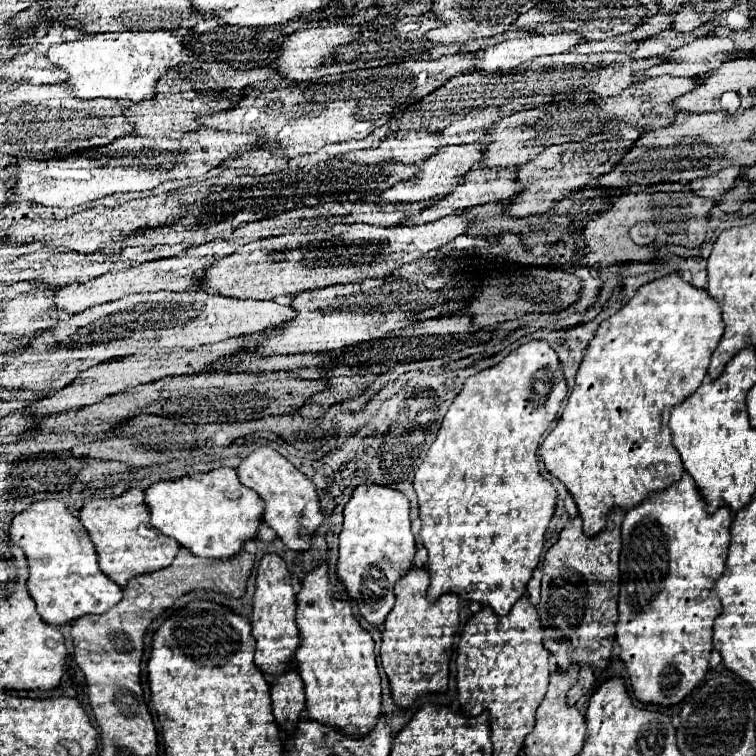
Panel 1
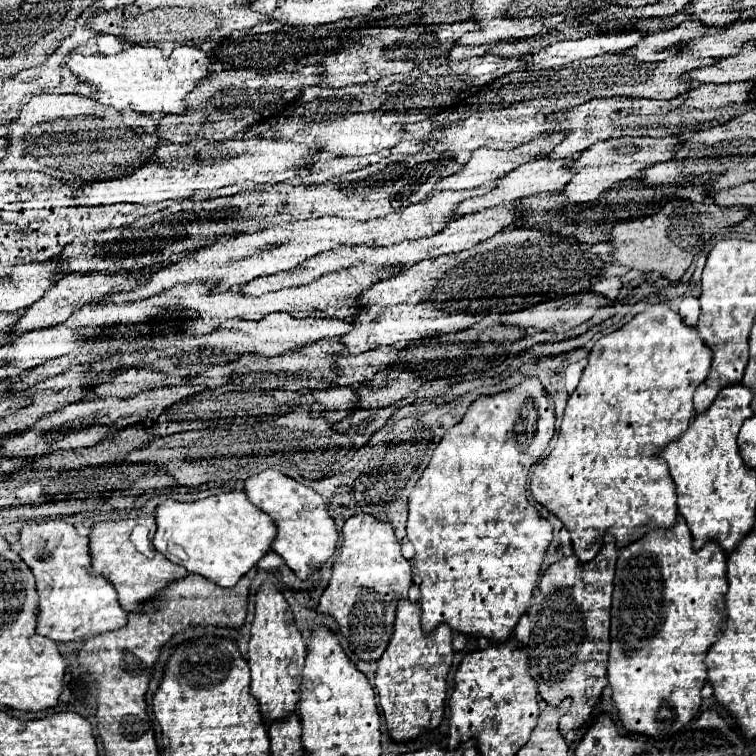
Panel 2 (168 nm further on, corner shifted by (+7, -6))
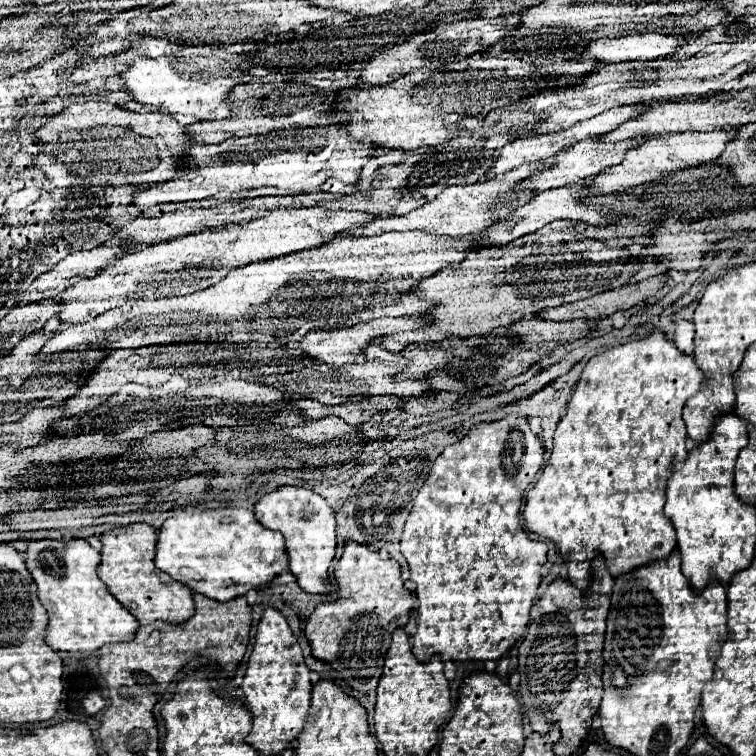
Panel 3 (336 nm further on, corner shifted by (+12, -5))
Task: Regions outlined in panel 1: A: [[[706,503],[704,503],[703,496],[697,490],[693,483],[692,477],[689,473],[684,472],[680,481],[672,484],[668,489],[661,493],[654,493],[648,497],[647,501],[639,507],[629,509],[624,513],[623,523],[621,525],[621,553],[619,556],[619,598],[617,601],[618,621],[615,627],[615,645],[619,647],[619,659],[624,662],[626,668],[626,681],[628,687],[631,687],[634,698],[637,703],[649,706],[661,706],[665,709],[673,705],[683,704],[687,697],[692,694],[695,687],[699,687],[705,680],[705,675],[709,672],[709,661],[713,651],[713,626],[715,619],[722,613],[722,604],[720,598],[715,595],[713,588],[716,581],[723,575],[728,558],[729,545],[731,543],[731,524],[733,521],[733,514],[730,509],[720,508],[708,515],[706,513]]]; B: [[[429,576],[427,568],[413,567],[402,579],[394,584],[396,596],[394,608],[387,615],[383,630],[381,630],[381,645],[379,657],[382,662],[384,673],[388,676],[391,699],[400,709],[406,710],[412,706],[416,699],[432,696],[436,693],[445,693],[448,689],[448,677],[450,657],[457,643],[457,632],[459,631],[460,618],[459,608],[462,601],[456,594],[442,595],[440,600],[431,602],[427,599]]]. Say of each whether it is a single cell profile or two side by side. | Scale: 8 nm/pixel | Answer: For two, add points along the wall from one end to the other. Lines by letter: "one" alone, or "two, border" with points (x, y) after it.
A: one
B: one

